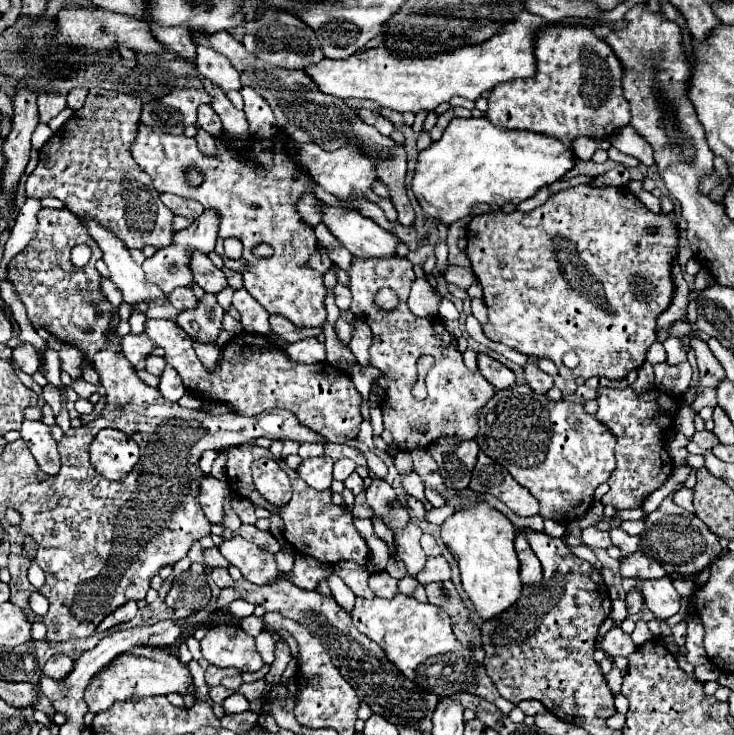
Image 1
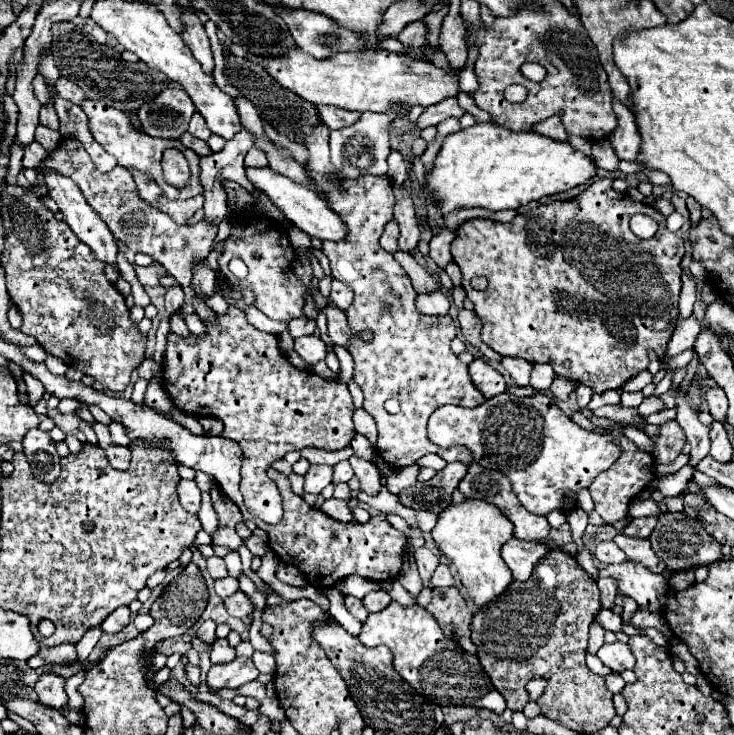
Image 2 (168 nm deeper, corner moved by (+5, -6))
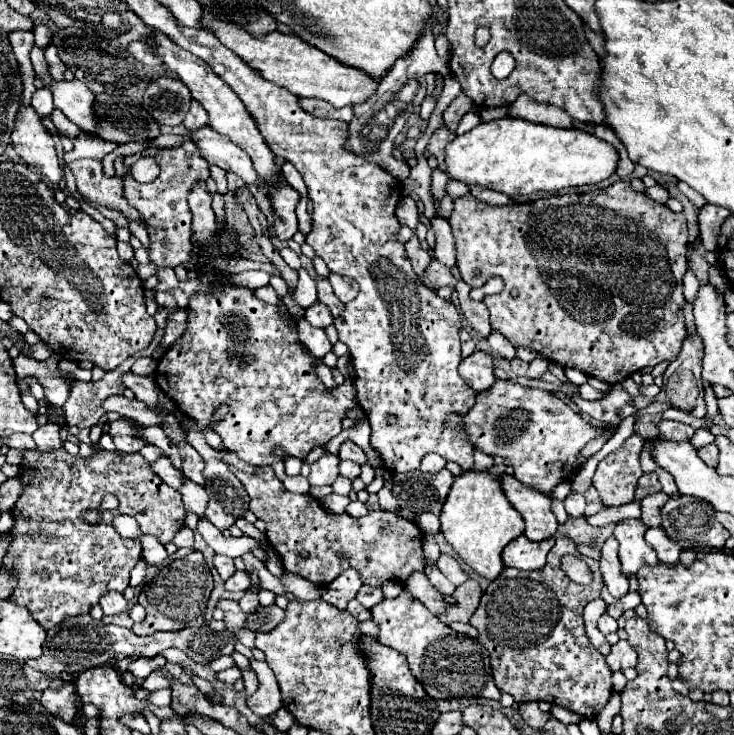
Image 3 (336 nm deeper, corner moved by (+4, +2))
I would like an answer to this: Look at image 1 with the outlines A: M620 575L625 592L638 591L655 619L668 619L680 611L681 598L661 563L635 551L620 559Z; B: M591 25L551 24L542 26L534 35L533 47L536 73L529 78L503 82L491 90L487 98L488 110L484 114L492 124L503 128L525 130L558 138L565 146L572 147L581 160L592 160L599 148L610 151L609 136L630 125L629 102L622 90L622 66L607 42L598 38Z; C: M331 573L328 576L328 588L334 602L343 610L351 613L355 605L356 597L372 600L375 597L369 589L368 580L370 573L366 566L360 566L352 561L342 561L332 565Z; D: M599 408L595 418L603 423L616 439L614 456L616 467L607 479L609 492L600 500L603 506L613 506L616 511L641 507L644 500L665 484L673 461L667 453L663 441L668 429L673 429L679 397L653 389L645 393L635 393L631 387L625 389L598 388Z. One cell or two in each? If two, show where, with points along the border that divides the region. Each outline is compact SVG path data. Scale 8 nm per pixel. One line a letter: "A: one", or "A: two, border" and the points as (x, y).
A: two, border (667, 577), (652, 579), (625, 577), (623, 579)
B: two, border (607, 139), (594, 139), (587, 135), (578, 135), (571, 142), (572, 146)
C: two, border (334, 573), (344, 581), (355, 597)
D: one

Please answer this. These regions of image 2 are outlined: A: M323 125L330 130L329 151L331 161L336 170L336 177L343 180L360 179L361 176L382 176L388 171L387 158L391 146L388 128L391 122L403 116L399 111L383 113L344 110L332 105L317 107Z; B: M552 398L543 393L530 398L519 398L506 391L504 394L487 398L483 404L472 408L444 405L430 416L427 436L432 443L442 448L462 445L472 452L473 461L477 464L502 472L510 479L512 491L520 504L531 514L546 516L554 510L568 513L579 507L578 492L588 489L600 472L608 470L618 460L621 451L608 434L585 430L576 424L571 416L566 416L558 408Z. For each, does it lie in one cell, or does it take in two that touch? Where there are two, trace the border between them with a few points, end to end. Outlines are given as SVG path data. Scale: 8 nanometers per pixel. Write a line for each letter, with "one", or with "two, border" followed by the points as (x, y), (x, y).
A: two, border (361, 113), (360, 117), (350, 125), (330, 131)
B: one

